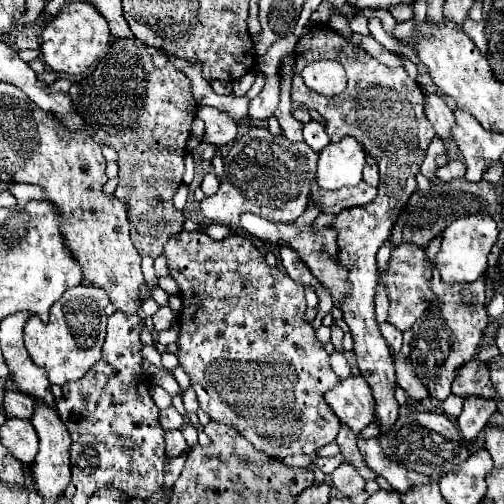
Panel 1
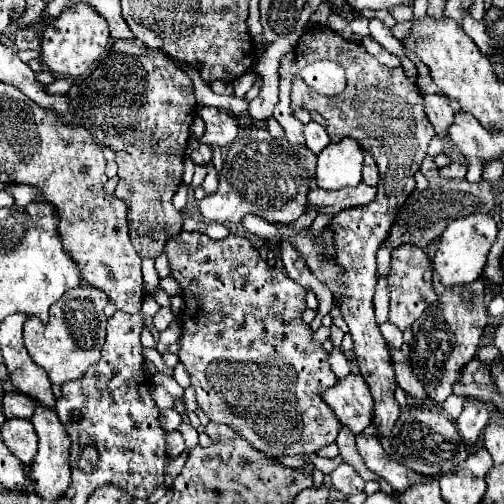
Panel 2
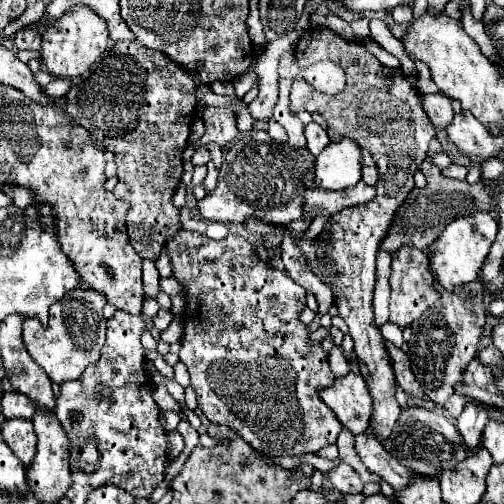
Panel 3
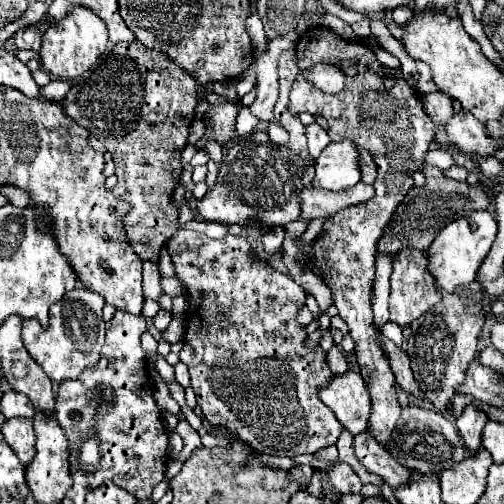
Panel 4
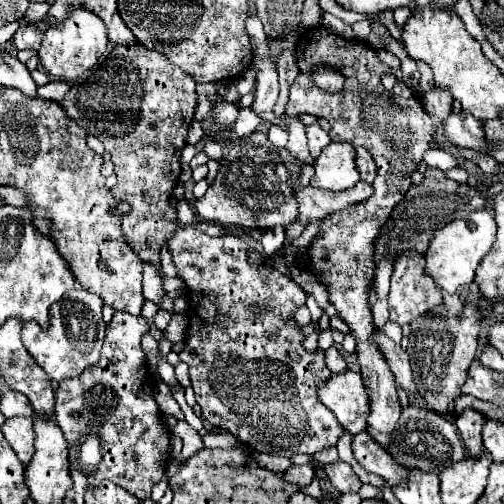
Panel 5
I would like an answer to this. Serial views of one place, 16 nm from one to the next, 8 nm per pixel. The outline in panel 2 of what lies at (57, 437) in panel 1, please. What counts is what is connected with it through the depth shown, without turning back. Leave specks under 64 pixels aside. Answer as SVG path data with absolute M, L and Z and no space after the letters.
M36 406L36 412L32 416L32 424L34 424L34 430L38 436L38 454L28 468L28 478L30 478L30 484L32 484L38 498L54 502L64 496L64 492L68 490L68 486L72 482L70 480L70 464L68 464L70 438L64 432L64 426L60 424L56 412L48 410L44 406Z

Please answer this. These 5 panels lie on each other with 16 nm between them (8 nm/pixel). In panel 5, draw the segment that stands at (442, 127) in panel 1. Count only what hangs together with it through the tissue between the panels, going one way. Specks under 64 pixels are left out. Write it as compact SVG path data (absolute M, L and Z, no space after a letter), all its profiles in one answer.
M434 86L432 90L422 92L422 106L436 124L442 124L448 118L450 110L452 110L450 104L452 104L452 94L446 88Z

